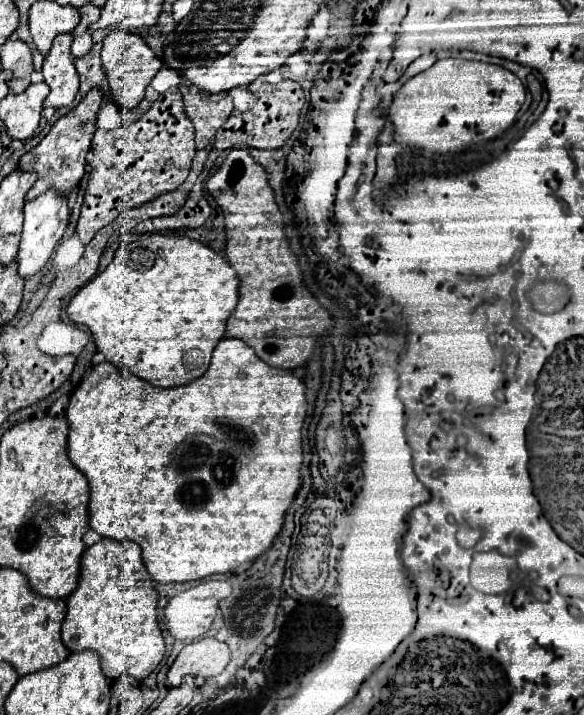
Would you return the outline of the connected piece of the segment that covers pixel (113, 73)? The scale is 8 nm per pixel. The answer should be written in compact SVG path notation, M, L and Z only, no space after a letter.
M114 30L104 38L102 46L102 68L112 92L112 100L122 110L134 110L138 102L144 98L144 90L154 78L154 74L162 68L162 60L146 46L146 42L138 34L130 34L126 30Z

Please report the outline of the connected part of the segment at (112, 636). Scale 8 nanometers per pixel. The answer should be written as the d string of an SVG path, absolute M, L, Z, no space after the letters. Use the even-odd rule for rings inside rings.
M102 538L94 546L90 546L82 556L82 574L78 588L68 596L68 612L66 620L62 624L62 642L70 652L80 650L96 650L102 658L102 670L104 676L108 676L110 668L114 668L114 654L122 652L128 658L128 664L132 654L138 654L138 680L146 678L164 658L164 638L158 624L158 592L154 588L154 580L148 576L146 564L142 560L142 548L134 542L120 542L112 538Z

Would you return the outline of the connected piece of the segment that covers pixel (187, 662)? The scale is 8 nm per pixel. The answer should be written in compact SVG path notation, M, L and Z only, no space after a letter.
M202 638L184 646L168 670L168 686L178 686L186 674L192 676L218 676L230 662L230 648L216 638Z

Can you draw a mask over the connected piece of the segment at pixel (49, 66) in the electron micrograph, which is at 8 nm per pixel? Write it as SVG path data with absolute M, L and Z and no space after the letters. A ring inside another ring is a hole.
M58 34L54 38L50 54L44 60L42 74L44 82L50 86L50 94L44 100L44 108L70 106L78 92L78 74L74 68L74 58L70 54L70 44L70 34Z

